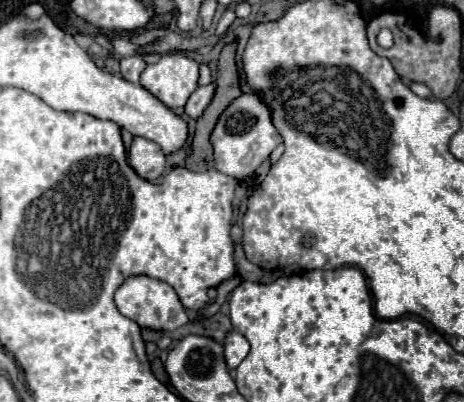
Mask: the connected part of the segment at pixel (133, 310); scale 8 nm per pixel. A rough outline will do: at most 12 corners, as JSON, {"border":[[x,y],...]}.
{"border":[[148,275],[114,293],[122,315],[142,329],[188,323],[176,291]]}

